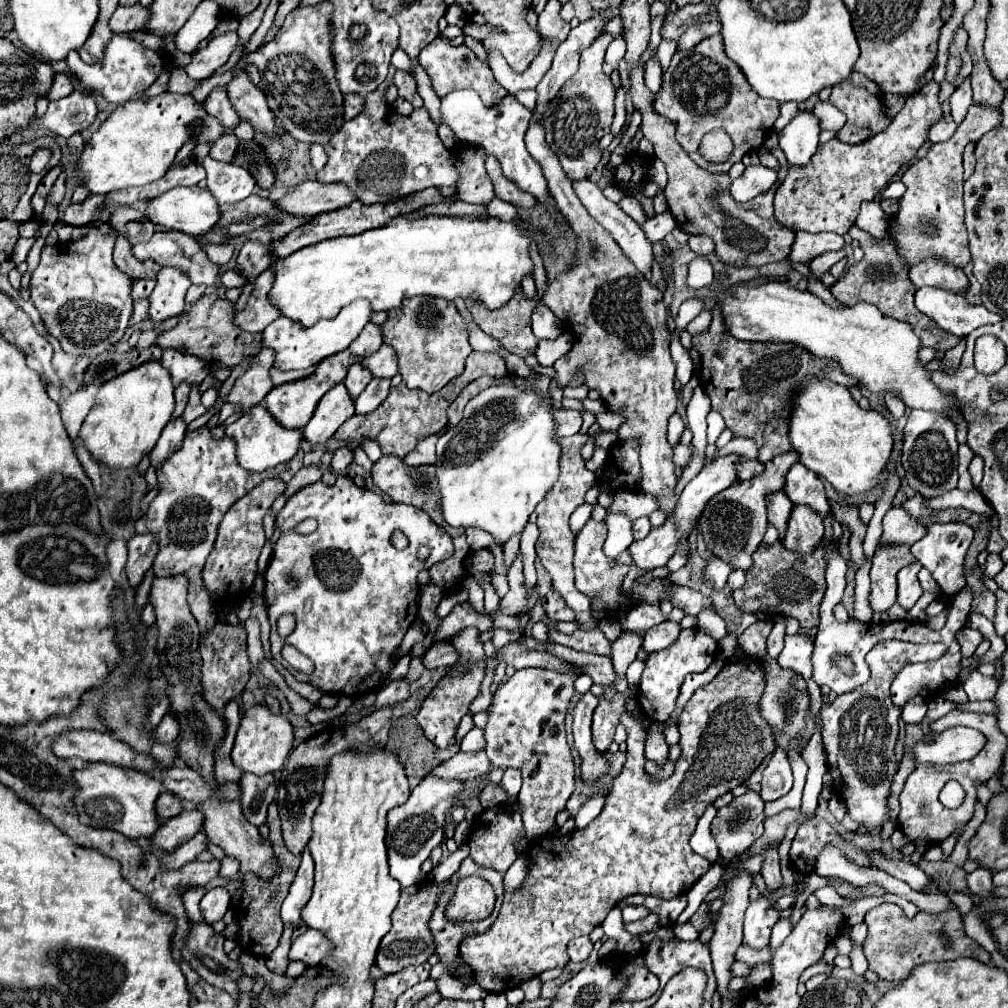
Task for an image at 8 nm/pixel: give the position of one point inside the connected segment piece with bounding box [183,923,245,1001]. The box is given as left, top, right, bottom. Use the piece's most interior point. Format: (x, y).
(204, 949)

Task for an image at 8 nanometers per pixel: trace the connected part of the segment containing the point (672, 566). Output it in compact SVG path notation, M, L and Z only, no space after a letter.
M687 541L686 545L681 550L677 550L675 554L670 558L666 565L670 573L679 570L687 563L689 549L690 543Z

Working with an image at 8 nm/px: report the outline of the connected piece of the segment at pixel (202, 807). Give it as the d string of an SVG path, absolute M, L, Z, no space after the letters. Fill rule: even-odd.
M203 801L197 805L199 811L203 811L205 815L205 823L203 823L203 831L209 837L209 843L219 845L225 855L235 857L239 861L239 869L241 873L255 873L261 879L273 879L275 875L279 875L279 859L275 859L273 855L273 847L269 839L263 839L259 835L259 829L253 823L247 823L247 819L243 819L243 811L239 803L231 803L231 801Z

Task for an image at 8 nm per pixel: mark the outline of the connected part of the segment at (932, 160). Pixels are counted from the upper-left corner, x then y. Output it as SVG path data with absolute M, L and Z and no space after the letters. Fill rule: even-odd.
M971 105L967 117L959 123L949 141L935 143L923 159L917 159L901 177L907 187L899 199L899 211L889 219L889 235L895 241L899 257L907 267L921 259L943 259L963 269L971 261L967 233L963 223L963 149L969 141L977 141L1001 123L1001 113L991 107Z

